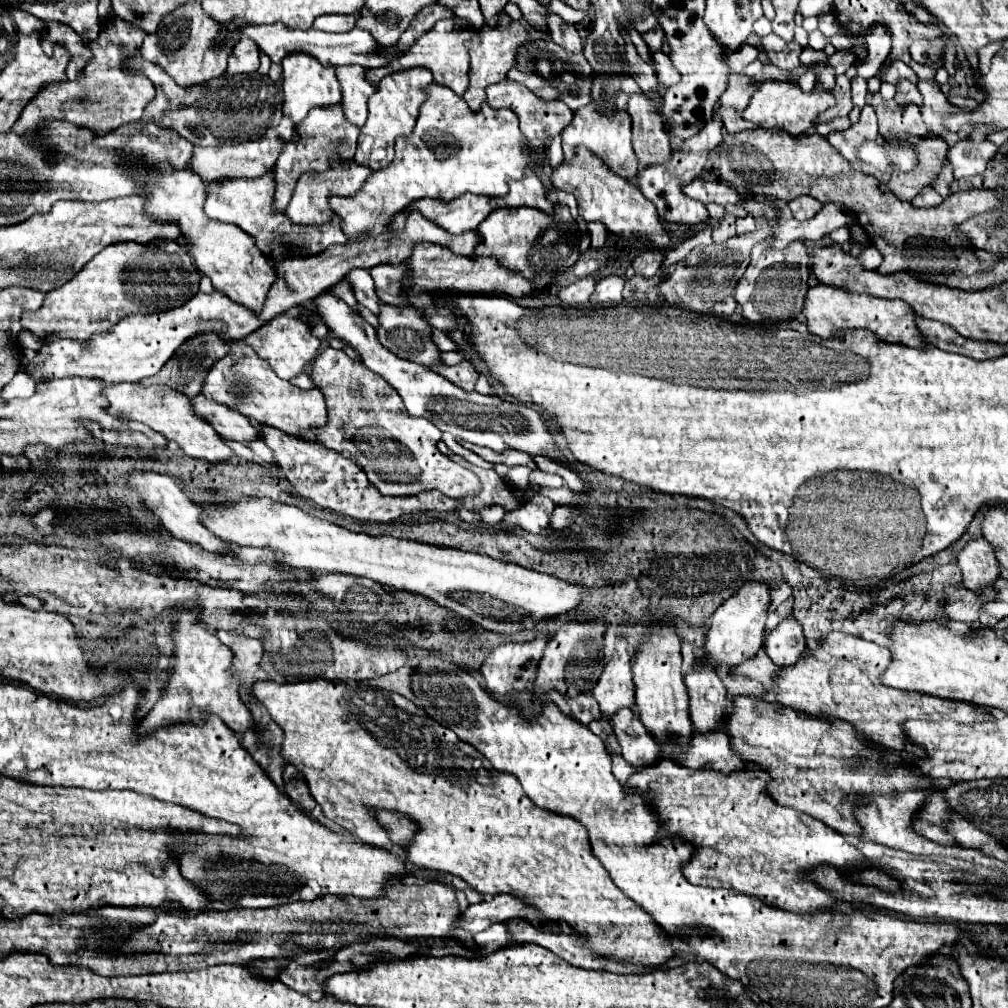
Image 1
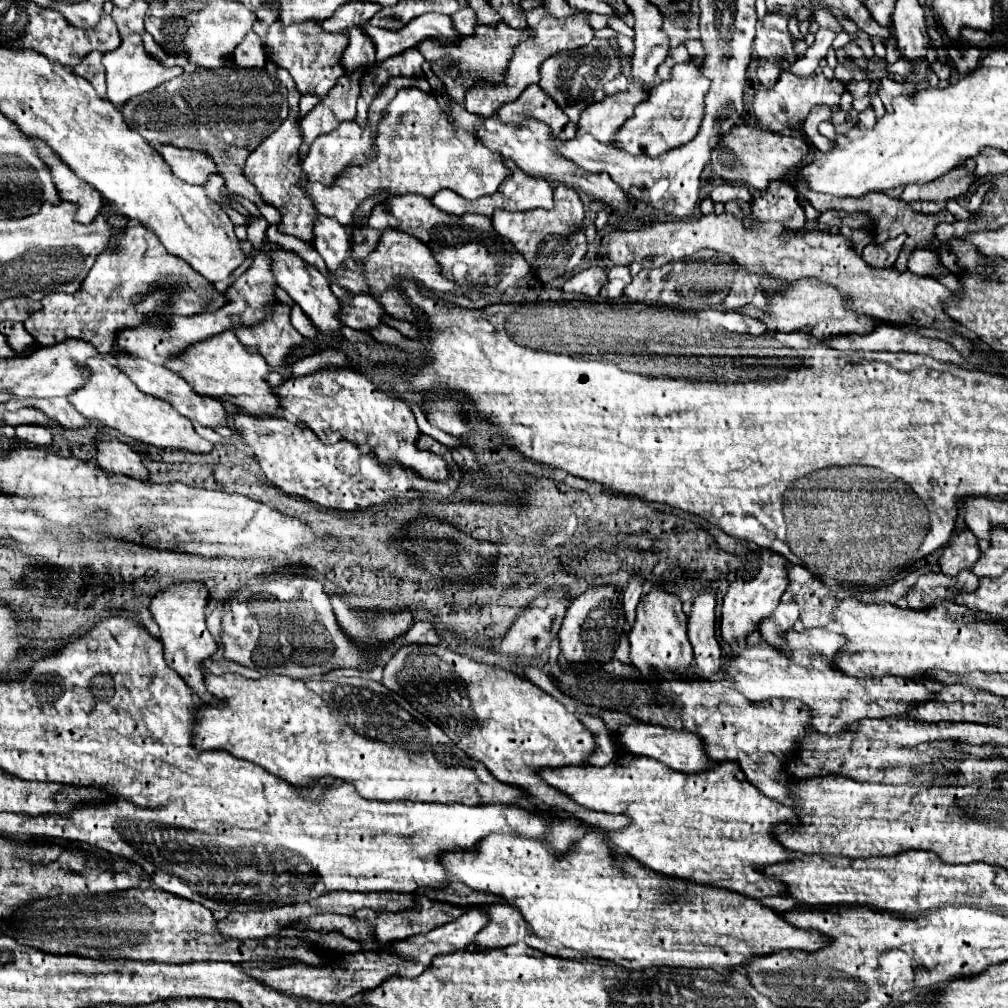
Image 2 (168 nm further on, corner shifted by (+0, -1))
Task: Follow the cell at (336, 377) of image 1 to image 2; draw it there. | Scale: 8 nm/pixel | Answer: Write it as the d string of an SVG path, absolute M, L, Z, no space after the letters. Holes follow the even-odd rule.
M319 368L315 374L285 380L275 390L275 396L279 398L279 408L291 412L303 424L313 428L317 438L325 444L353 440L361 452L373 452L381 462L399 462L405 468L413 468L423 478L437 482L449 478L447 462L441 456L415 446L421 432L411 408L399 398L379 392L363 374L347 368Z

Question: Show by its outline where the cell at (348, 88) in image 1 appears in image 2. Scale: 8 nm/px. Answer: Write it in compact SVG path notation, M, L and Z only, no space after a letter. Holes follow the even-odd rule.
M357 26L349 32L349 46L343 56L347 72L355 70L359 64L375 64L375 44L371 44L373 40L361 28L363 26Z

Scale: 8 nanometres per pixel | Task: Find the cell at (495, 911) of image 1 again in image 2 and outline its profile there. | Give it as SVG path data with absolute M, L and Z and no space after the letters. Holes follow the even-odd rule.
M469 910L467 914L463 914L461 918L457 918L455 922L449 922L445 926L435 928L429 934L421 934L421 936L411 936L407 940L399 940L391 944L391 950L381 950L381 952L359 952L359 954L347 954L335 962L331 962L329 966L307 966L307 964L287 964L281 968L271 968L267 972L263 970L251 970L249 976L259 980L261 984L277 990L277 992L285 992L287 996L297 996L297 998L307 998L307 1000L315 1000L315 1002L331 1002L331 1004L343 1004L347 1002L351 996L355 994L365 994L373 988L377 988L379 984L383 984L387 978L391 976L405 976L405 978L413 978L419 976L435 956L439 954L453 954L459 950L465 950L471 940L475 938L475 934L489 922L489 918L479 912L479 910Z

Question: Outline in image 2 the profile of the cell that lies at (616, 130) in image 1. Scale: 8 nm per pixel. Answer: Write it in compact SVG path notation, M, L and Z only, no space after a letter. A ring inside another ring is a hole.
M629 84L625 92L605 96L601 102L595 102L581 112L577 134L591 134L603 144L613 144L617 128L633 116L633 108L645 98L647 90L641 84Z

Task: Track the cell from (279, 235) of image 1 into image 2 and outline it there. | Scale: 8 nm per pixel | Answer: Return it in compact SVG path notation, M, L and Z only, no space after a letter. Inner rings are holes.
M299 92L289 98L289 116L281 122L281 126L265 138L259 148L247 158L245 164L245 176L249 182L261 192L263 200L275 206L283 214L283 222L279 224L279 232L291 234L301 238L303 242L313 240L313 220L315 220L315 208L311 200L307 198L305 190L299 186L299 180L305 178L305 172L301 168L299 160L299 146L301 146L301 126L299 126Z

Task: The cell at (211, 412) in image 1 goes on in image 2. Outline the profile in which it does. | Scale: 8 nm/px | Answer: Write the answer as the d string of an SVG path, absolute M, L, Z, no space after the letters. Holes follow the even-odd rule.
M119 352L117 358L115 358L115 366L133 380L133 384L137 384L137 388L145 394L151 394L155 398L161 398L165 402L169 402L179 414L187 416L189 420L193 422L199 422L203 426L209 426L209 428L215 428L223 422L229 420L229 414L227 410L223 408L223 404L215 398L207 398L207 396L201 396L197 392L193 392L193 388L189 388L189 384L185 384L185 380L181 380L177 374L169 372L165 366L157 366L157 364L149 364L145 360L137 360L125 352Z

